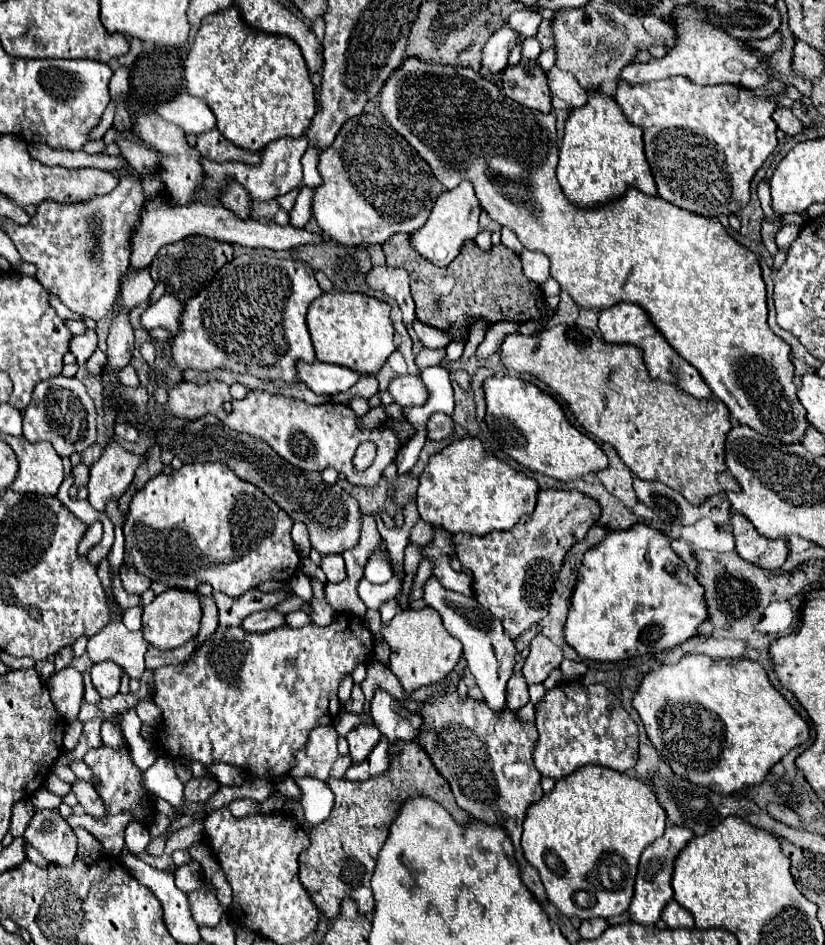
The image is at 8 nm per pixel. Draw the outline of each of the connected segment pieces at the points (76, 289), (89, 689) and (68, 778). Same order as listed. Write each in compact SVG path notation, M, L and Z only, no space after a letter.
M125 176L107 196L95 196L89 202L77 204L59 204L53 200L45 200L37 206L37 212L35 216L31 216L29 224L19 226L13 220L3 220L1 228L13 240L21 258L37 266L35 278L49 294L55 294L73 312L79 312L93 320L101 320L109 316L117 306L119 286L121 278L129 270L131 238L135 234L135 228L139 226L143 202L145 194L141 190L141 182L133 176Z
M83 672L83 680L85 680L85 700L91 702L91 704L97 704L97 702L101 700L101 696L99 696L99 692L95 690L93 682L91 682L89 672Z
M55 762L55 766L53 766L53 770L51 770L57 778L61 778L63 782L67 782L67 784L71 784L71 782L75 782L75 776L73 776L73 772L71 772L71 768L67 768L67 766L63 766L61 762Z

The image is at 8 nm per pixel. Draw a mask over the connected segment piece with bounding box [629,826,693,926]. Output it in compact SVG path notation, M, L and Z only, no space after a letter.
M667 826L665 834L643 850L637 880L635 880L635 894L633 894L633 900L631 900L631 906L629 906L629 914L631 914L633 922L653 926L661 918L661 910L673 898L671 876L673 876L673 868L675 868L675 858L679 856L679 852L685 848L685 844L691 838L693 838L693 832L689 828L685 828L685 826Z

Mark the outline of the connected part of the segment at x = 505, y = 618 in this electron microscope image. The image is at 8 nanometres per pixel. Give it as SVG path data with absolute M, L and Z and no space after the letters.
M543 490L531 516L523 516L507 532L487 536L455 534L457 558L473 574L473 596L501 620L505 634L515 640L525 628L547 616L551 588L559 576L563 556L599 520L599 504L579 490Z

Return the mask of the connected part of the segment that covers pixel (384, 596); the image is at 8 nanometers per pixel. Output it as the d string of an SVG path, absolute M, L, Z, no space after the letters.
M393 576L387 584L371 584L367 578L361 578L357 584L357 594L363 600L363 604L371 610L379 610L379 606L383 604L383 600L389 600L393 596L401 596L403 590L403 582Z

